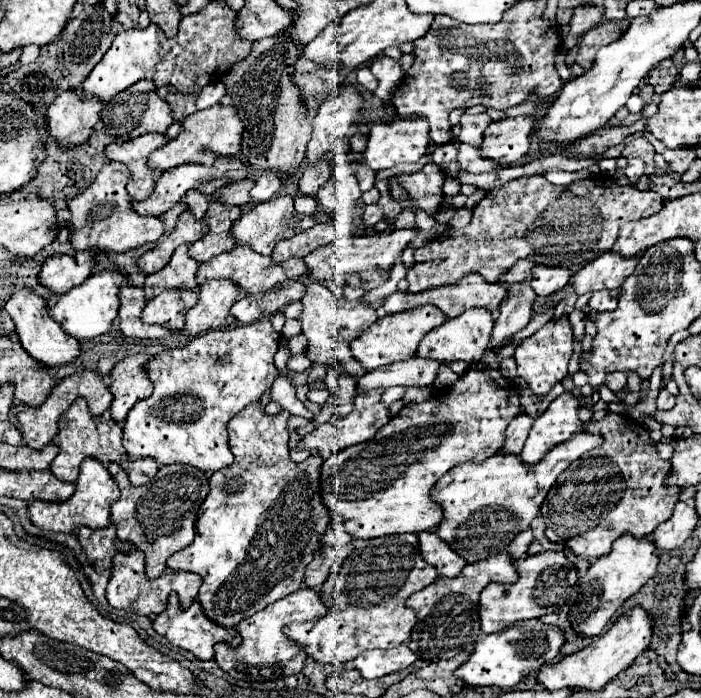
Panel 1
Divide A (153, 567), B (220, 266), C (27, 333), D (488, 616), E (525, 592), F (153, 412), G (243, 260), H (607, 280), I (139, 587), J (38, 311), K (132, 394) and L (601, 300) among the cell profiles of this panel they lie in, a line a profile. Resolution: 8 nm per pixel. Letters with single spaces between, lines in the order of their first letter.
A
B G
C J
D E
F
H
I
K
L

